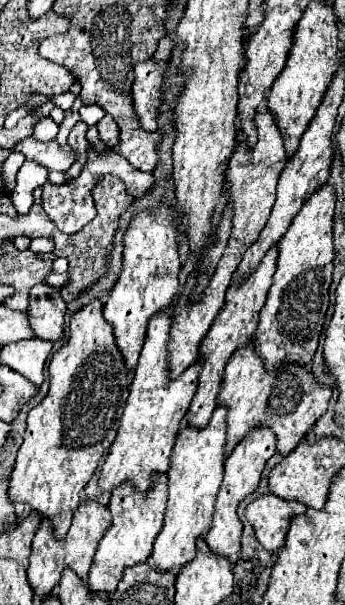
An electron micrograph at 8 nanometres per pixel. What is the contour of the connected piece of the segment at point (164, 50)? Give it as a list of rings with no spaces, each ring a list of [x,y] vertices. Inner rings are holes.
[[[168,37],[160,39],[160,43],[158,43],[158,49],[156,49],[156,53],[154,53],[154,61],[162,63],[164,59],[168,59],[168,57],[170,57],[170,51],[172,51],[172,47],[174,47],[174,41],[172,41],[172,39],[168,39]]]

